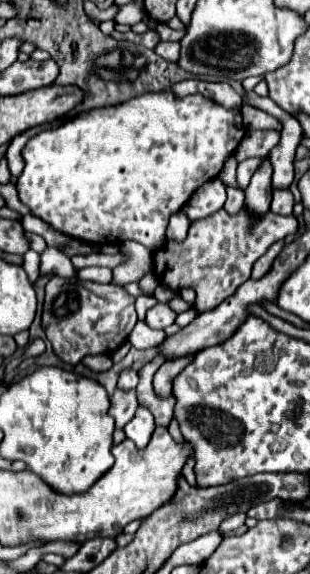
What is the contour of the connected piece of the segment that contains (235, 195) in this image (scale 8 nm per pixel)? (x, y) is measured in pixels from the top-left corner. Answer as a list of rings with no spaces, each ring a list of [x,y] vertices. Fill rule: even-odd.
[[[227,187],[227,203],[225,203],[225,211],[227,213],[237,213],[237,209],[243,205],[241,201],[241,189],[233,189]]]

